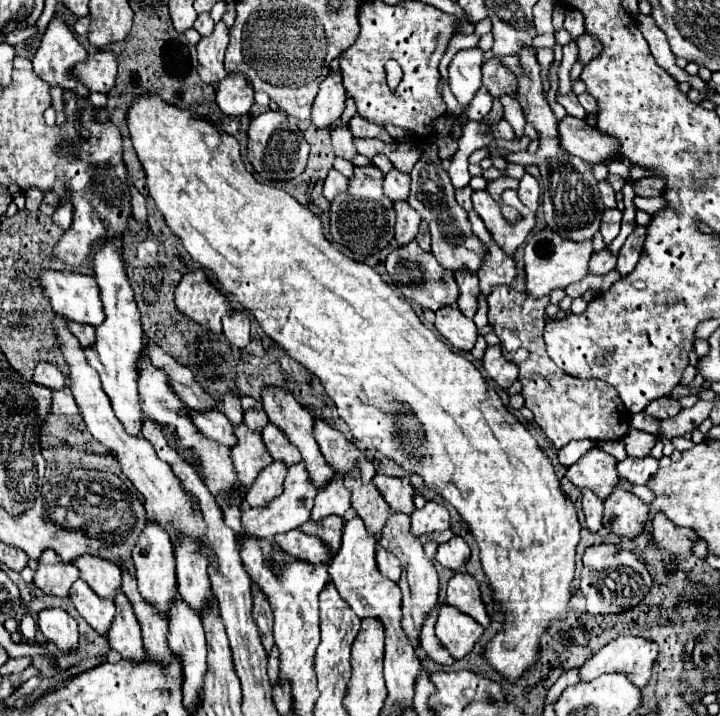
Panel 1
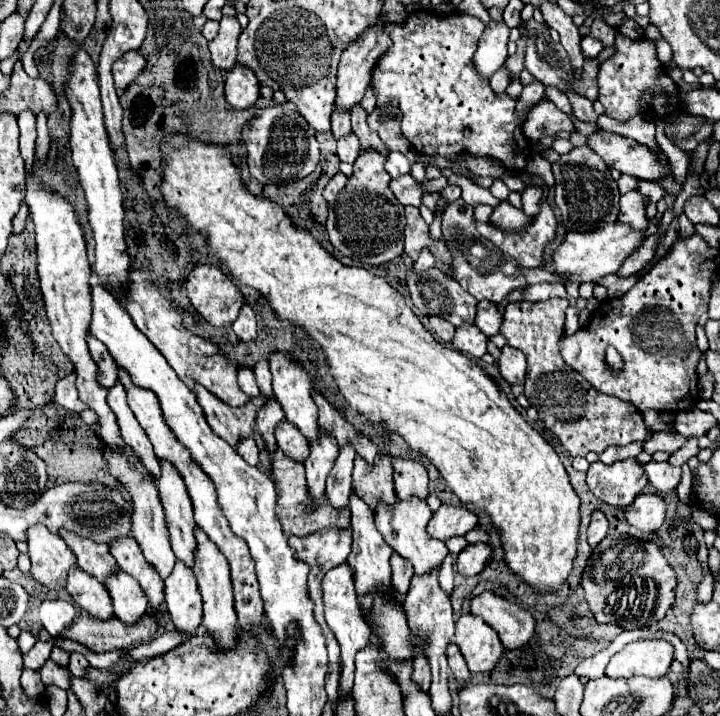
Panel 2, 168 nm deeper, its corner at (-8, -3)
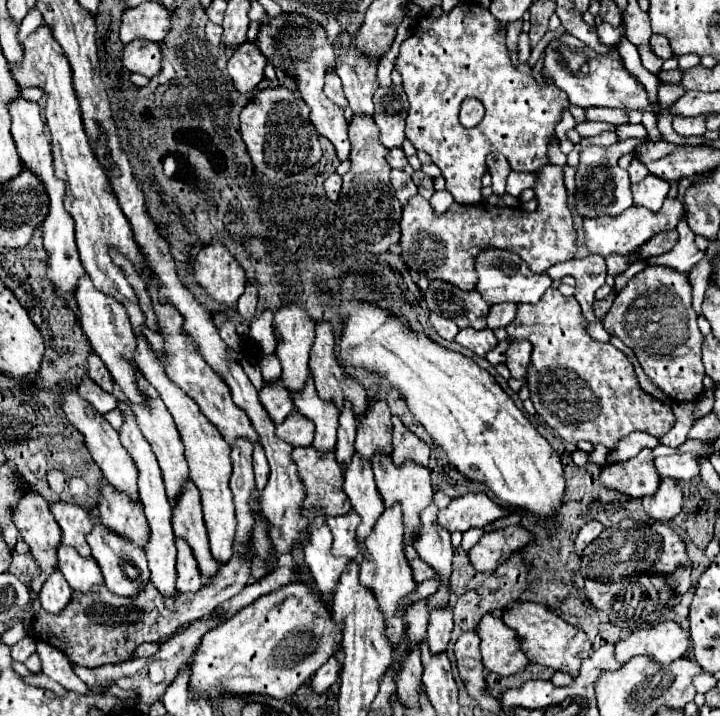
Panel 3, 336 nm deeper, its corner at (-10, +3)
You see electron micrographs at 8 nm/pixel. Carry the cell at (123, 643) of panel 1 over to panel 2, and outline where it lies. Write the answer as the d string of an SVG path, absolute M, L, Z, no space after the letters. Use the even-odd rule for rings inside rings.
M118 570L110 580L106 580L106 590L110 592L112 604L114 604L114 614L126 622L134 624L146 614L146 594L142 594L142 588L134 576L128 576L126 572Z

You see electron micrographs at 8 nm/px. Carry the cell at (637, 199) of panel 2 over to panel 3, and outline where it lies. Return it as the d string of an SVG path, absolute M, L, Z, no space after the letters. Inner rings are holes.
M648 174L642 182L638 184L632 184L632 198L634 198L634 206L644 206L652 212L660 210L668 190L670 190L670 184L660 180L660 178L652 178L652 174Z

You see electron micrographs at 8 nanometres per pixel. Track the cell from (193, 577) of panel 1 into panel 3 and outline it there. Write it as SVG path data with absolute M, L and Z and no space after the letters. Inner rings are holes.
M140 376L140 388L144 390L144 394L148 394L148 398L152 400L148 406L132 406L134 408L134 414L136 414L136 420L138 420L138 426L144 434L144 438L150 442L152 446L152 452L156 454L158 458L158 464L162 468L162 474L164 474L164 486L166 486L166 492L168 492L168 500L172 506L178 504L178 498L184 490L184 484L190 480L190 472L188 472L188 462L186 462L186 456L184 456L184 444L180 440L180 434L176 430L176 424L170 416L170 412L166 410L164 402L160 400L160 396L156 394L156 390L152 390L152 386L148 384L148 380L144 380Z

